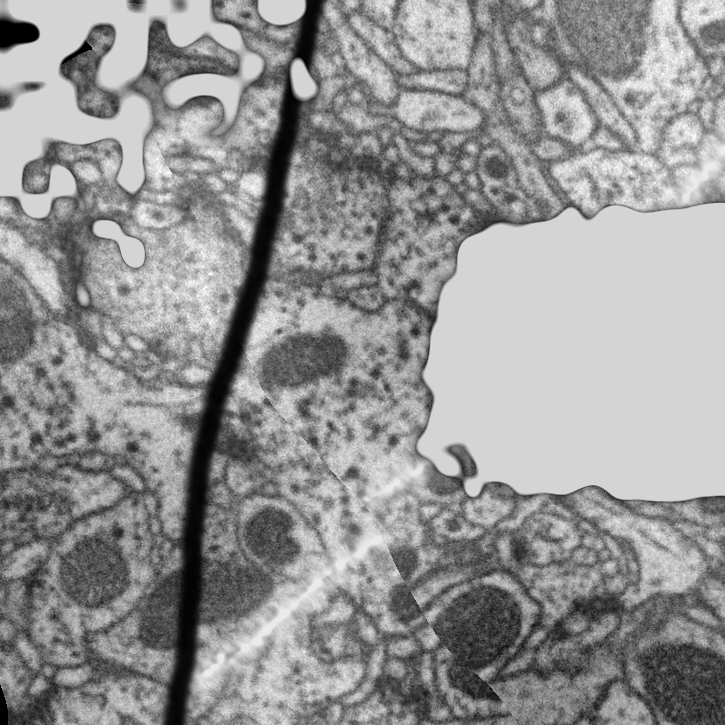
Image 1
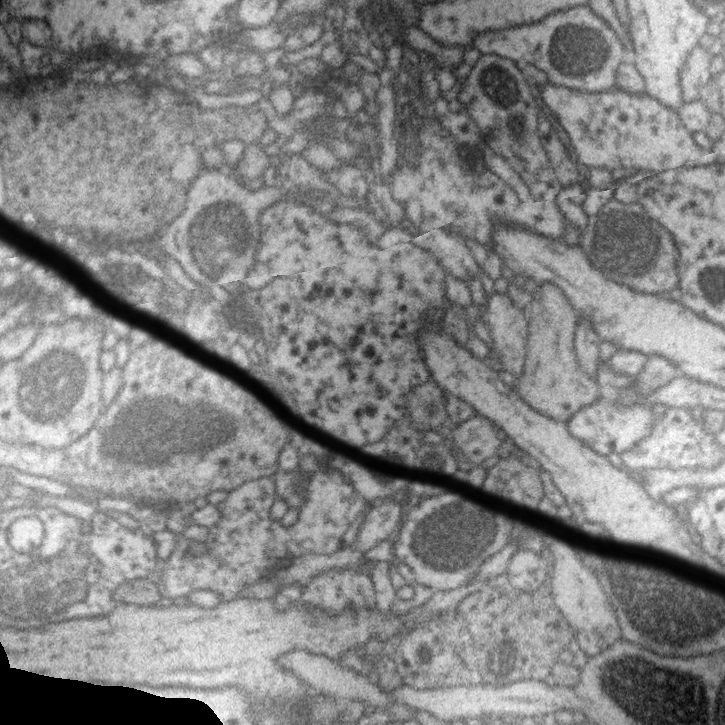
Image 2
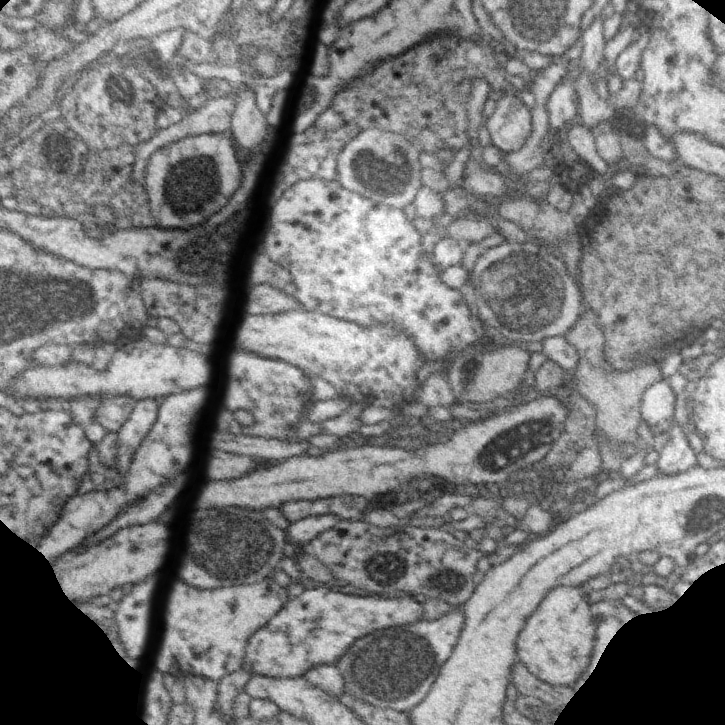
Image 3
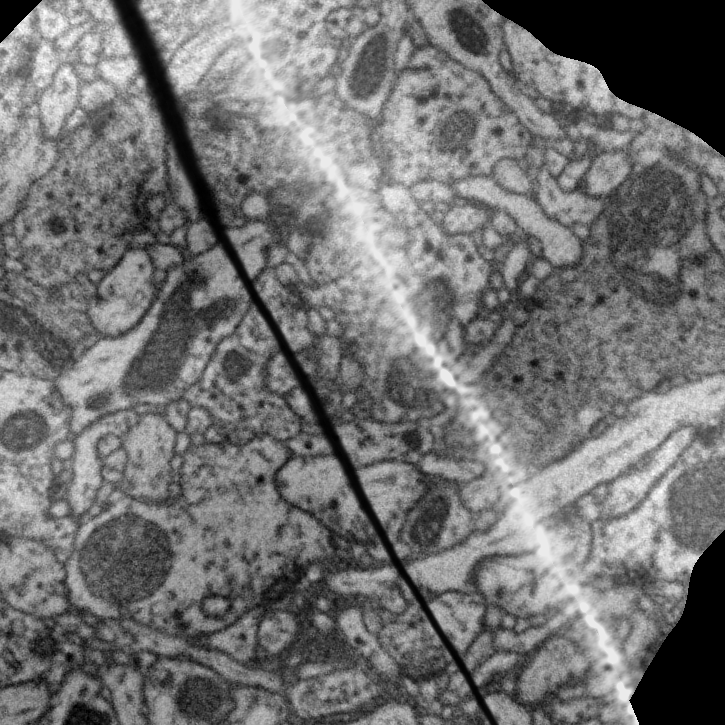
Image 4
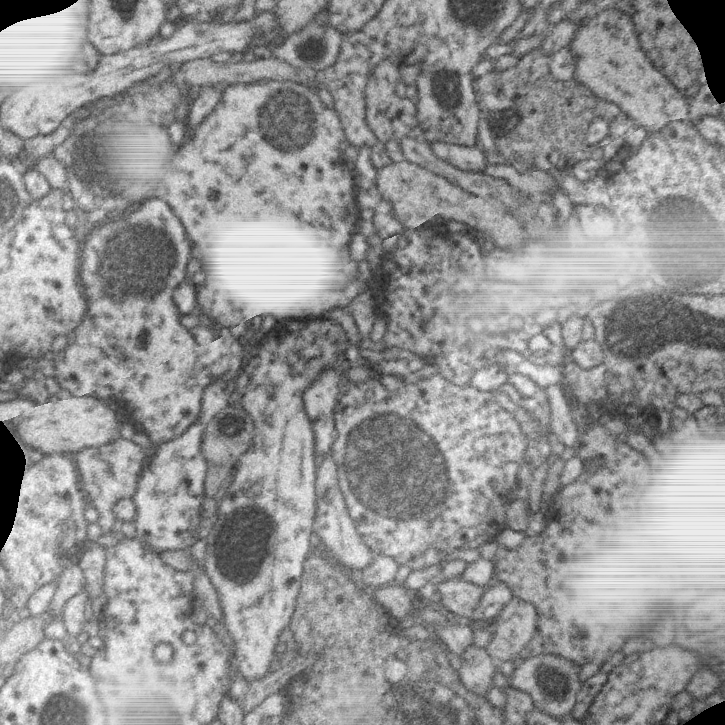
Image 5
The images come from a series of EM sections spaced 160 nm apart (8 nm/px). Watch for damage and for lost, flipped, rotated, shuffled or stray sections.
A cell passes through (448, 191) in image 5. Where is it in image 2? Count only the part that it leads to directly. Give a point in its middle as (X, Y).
(552, 382)

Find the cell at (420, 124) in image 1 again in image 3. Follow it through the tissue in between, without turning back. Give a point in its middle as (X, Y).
(391, 667)

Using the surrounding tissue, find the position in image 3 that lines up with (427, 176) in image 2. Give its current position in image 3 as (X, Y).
(424, 475)

